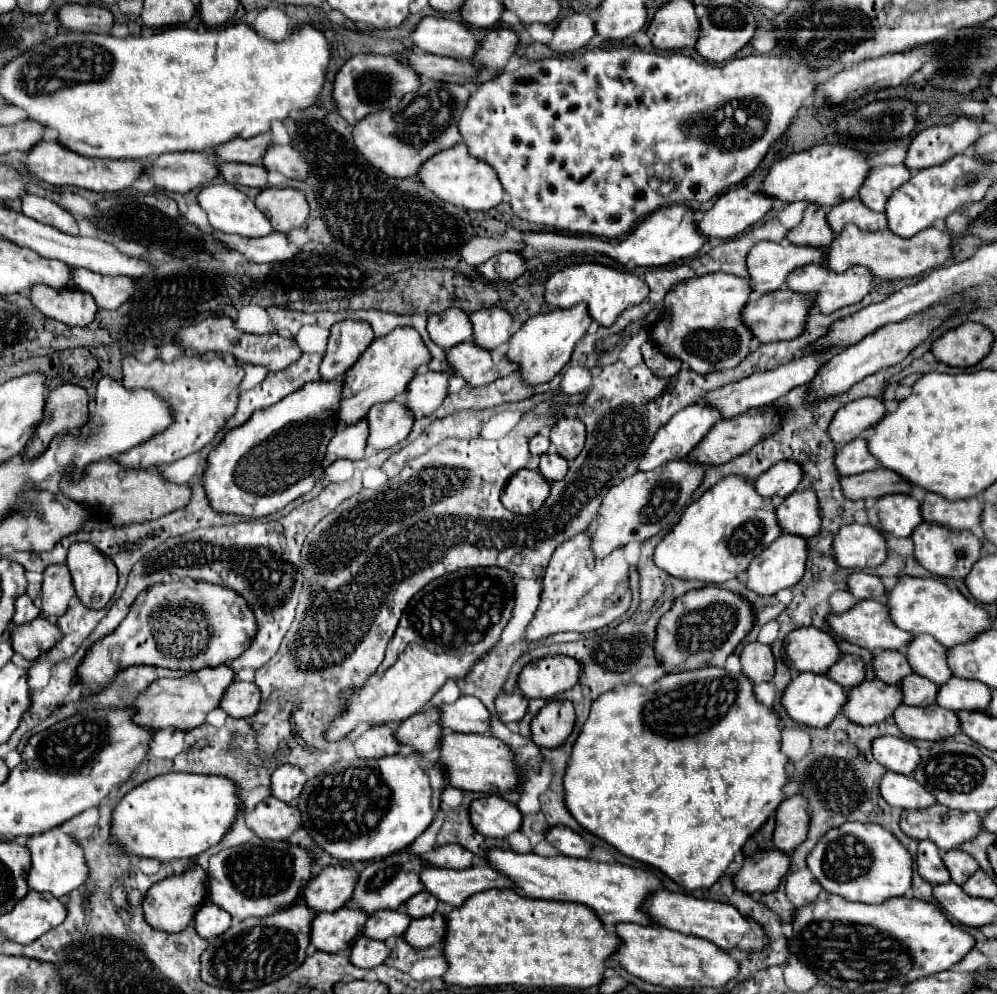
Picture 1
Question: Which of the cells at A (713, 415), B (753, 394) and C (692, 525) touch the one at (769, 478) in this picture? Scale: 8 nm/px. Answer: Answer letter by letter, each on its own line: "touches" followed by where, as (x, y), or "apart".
A: apart
B: apart
C: touches (760, 493)

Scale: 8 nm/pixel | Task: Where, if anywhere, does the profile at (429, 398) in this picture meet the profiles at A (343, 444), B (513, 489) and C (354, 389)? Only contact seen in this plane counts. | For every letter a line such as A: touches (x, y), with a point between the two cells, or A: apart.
A: apart
B: apart
C: touches (408, 382)

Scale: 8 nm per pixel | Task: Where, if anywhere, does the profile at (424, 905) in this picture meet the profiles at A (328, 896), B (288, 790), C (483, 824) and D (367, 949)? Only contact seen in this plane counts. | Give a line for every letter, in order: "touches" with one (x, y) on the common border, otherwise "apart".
A: apart
B: apart
C: apart
D: apart

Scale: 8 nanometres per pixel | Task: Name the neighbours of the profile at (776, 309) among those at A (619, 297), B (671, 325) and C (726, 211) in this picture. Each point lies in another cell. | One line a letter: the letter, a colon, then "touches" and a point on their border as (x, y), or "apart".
A: apart
B: touches (744, 323)
C: apart

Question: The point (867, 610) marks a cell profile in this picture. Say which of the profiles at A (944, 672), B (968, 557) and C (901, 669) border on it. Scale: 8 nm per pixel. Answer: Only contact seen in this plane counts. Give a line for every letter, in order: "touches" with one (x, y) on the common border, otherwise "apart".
A: touches (909, 642)
B: apart
C: touches (889, 649)

